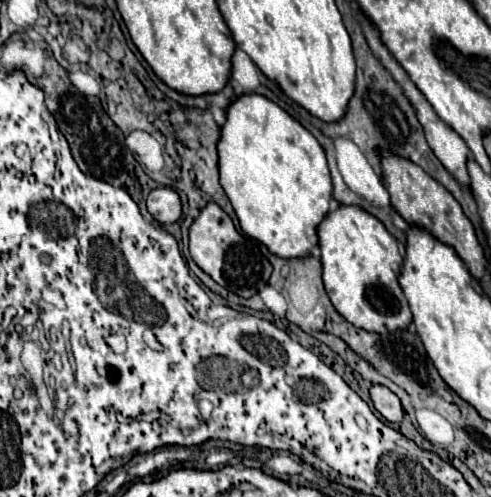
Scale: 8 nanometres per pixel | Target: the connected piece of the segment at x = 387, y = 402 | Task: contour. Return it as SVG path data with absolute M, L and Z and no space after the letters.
M374 384L370 388L370 398L372 398L372 404L374 408L390 422L402 422L402 416L404 416L404 410L402 410L402 404L398 400L398 396L394 392L390 392L386 386L382 384Z

